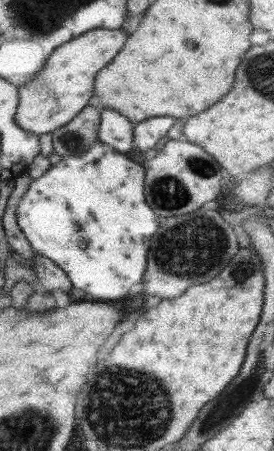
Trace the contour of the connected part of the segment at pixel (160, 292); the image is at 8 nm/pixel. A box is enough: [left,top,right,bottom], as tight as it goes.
[143,206,240,299]

